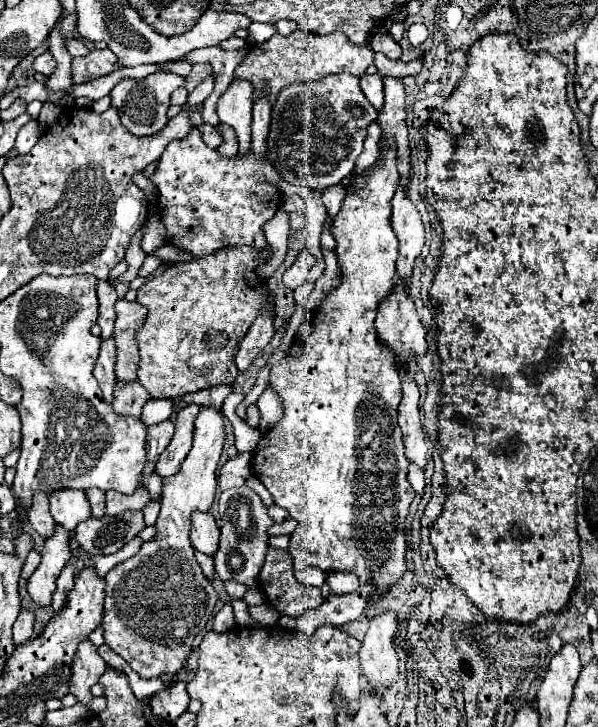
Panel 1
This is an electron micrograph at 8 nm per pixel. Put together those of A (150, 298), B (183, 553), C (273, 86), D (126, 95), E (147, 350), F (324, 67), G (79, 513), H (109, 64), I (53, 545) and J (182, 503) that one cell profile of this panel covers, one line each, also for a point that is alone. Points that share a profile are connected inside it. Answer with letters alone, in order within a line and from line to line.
A E
B J
C F
D
G
H
I

